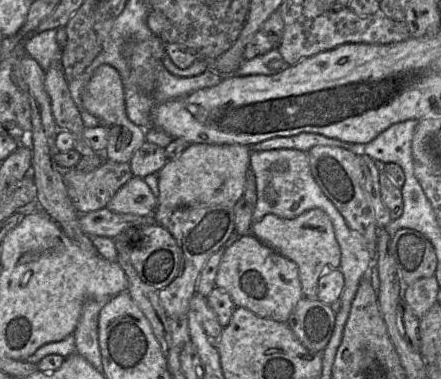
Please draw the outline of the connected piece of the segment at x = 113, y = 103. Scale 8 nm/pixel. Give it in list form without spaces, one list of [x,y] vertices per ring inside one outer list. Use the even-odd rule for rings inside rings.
[[[109,64],[99,66],[84,89],[82,102],[85,109],[108,130],[109,141],[104,151],[105,159],[129,163],[134,153],[146,142],[147,129],[133,123],[126,114],[124,87],[119,72]]]

